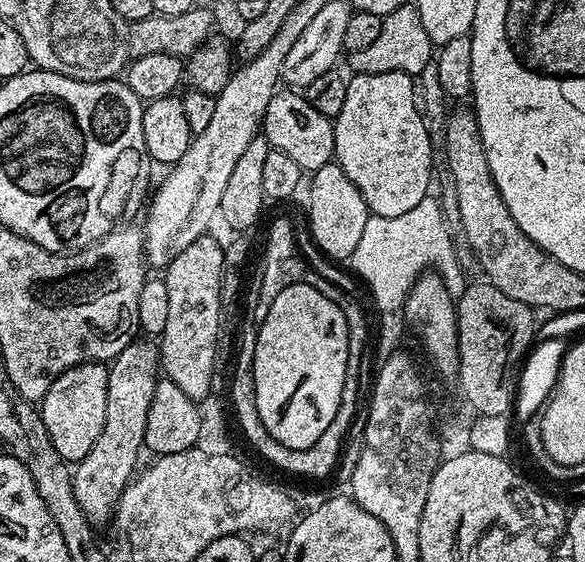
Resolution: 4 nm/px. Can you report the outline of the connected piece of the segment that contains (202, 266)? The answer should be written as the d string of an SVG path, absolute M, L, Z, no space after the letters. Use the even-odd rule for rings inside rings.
M200 236L177 254L164 269L168 288L168 322L164 325L158 344L160 368L165 379L176 382L176 386L180 386L180 390L184 390L184 394L188 394L188 398L195 402L202 402L214 384L214 363L218 360L218 331L222 328L222 272L226 268L226 254L223 245L218 245L211 236Z

